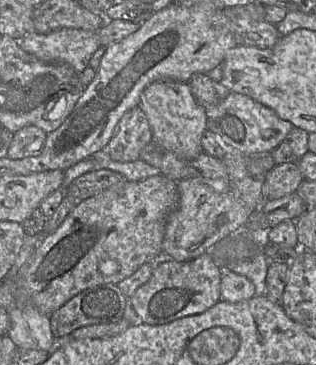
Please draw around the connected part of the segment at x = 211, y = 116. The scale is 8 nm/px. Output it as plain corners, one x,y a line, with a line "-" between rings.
230,92
219,104
205,108
207,130
214,133
225,146
232,146
244,155
272,152
286,138
294,125
281,119
274,110
251,97

